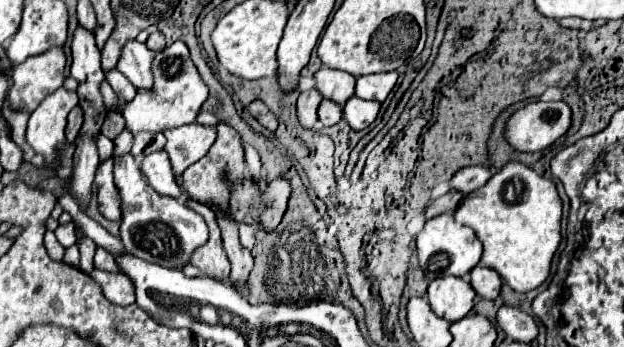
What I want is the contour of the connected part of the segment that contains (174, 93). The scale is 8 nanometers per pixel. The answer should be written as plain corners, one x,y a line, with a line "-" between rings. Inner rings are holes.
174,42
164,52
156,54
152,62
152,74
154,74
154,90
152,92
138,90
136,98
128,102
122,112
126,126
132,130
132,134
138,134
142,130
162,132
164,128
174,128
174,126
196,122
196,116
200,114
200,108
208,98
208,86
202,82
190,58
188,46
184,42

